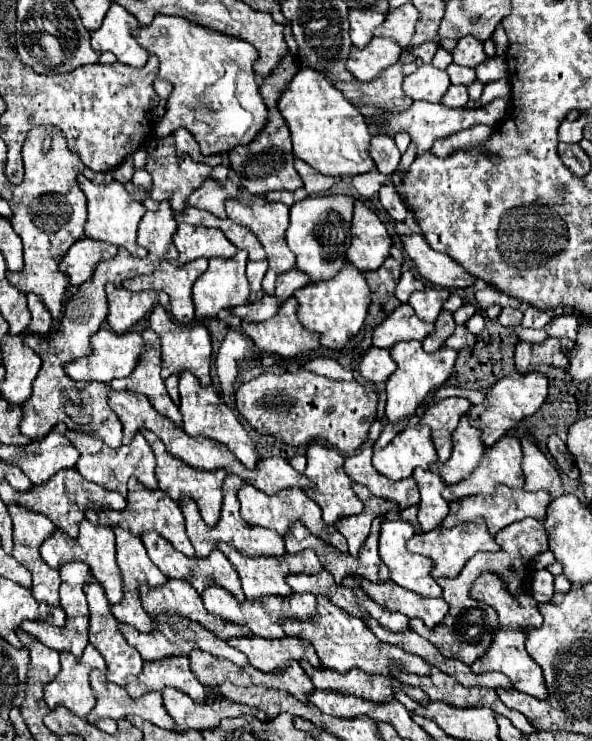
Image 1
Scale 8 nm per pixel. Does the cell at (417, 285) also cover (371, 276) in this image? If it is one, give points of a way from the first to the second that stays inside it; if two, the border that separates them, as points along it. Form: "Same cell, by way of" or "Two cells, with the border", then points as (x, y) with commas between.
Two cells, with the border (403, 270), (402, 276), (400, 277), (400, 282), (398, 283), (398, 285), (396, 285), (395, 290), (396, 297), (403, 304)

